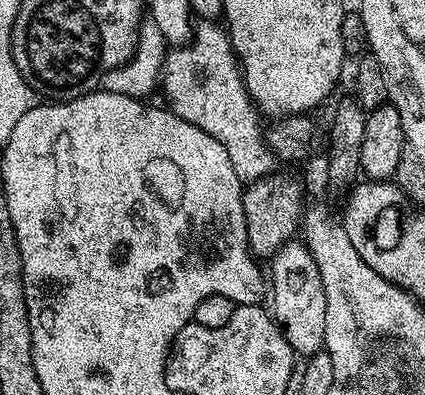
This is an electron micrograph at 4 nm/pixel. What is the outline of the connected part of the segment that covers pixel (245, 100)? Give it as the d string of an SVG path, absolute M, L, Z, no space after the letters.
M217 22L199 24L193 28L191 42L165 52L160 76L160 91L166 94L165 106L184 121L204 129L208 137L216 137L228 152L228 161L232 161L238 179L260 179L275 170L276 158L264 142L263 130L258 129L260 115L246 91L234 46Z

